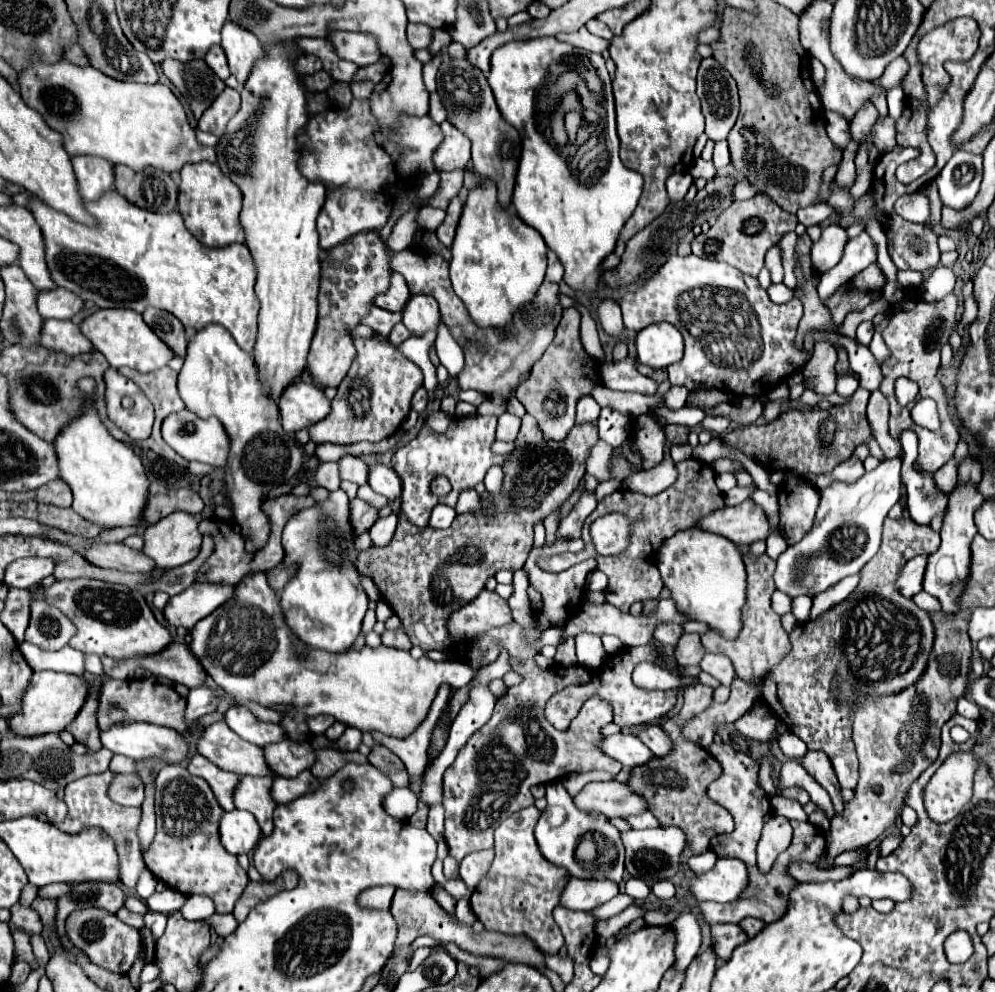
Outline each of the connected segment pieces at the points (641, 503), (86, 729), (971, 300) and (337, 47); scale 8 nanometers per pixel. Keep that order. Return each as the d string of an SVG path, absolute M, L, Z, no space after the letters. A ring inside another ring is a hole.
M696 458L682 460L678 464L678 472L680 472L678 480L670 488L666 488L666 492L660 492L656 496L644 496L644 494L630 492L630 490L616 490L614 494L604 498L604 502L600 502L598 508L586 518L586 524L584 524L584 530L582 530L582 540L586 542L586 550L580 552L580 554L560 554L560 556L552 556L552 558L542 558L540 566L544 570L550 570L550 572L560 572L560 570L566 570L566 568L593 557L596 558L597 569L602 570L610 578L608 588L606 588L606 602L610 602L610 604L614 604L614 606L618 606L620 610L626 612L636 600L658 598L664 584L662 584L658 568L652 564L652 560L658 554L662 542L666 538L674 536L678 530L686 530L690 526L696 526L700 518L704 518L710 512L720 510L724 506L722 504L722 492L714 484L716 472L706 462L696 460ZM624 510L642 510L644 520L636 522L634 538L630 538L630 546L624 554L620 554L620 556L600 556L594 548L592 538L590 538L590 524L596 518L606 516L610 512L622 512L624 514Z
M94 686L94 690L88 694L86 704L82 706L76 720L66 728L76 742L82 742L90 748L90 752L98 752L102 748L100 744L100 728L96 722L96 710L98 710L98 690L100 686Z
M971 294L964 301L964 312L962 315L963 318L958 326L958 334L960 334L960 336L963 336L965 334L965 327L964 327L965 324L972 323L977 316L977 312L978 312L978 305L976 304L974 295Z
M332 30L326 36L332 46L334 52L338 54L338 58L350 60L358 66L368 66L380 60L380 50L378 50L378 42L374 38L374 34L360 34L360 32L336 32Z

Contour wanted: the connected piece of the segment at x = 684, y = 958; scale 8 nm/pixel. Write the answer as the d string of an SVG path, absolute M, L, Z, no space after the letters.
M684 912L674 924L672 924L674 932L676 932L676 966L680 970L684 970L694 956L698 954L702 936L700 936L700 922L698 922L698 914L694 912Z

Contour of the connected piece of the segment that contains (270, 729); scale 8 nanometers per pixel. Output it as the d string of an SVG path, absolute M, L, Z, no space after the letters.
M232 706L226 712L226 724L240 738L244 738L244 740L248 740L260 748L266 744L282 742L288 738L286 730L282 730L280 724L258 722L258 718L254 718L254 714L250 714L250 710L246 710L246 706Z

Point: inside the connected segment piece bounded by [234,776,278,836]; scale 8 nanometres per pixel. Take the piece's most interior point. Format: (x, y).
(252, 794)

